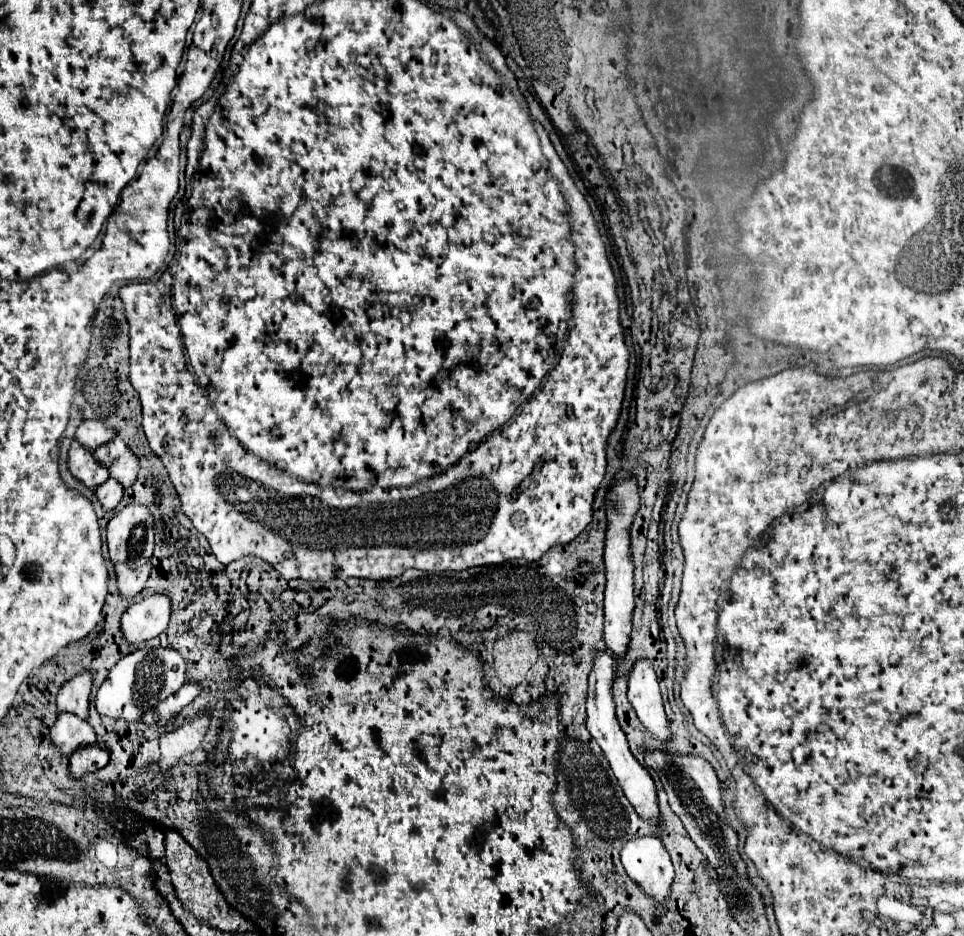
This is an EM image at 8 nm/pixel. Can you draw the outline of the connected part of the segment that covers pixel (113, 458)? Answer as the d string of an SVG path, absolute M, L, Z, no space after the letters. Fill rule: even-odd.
M113 438L109 444L99 446L93 454L95 462L109 468L109 476L115 478L123 488L129 488L139 472L139 462L129 446L121 438Z

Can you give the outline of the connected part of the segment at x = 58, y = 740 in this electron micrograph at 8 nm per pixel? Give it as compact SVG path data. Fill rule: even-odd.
M59 714L55 726L51 728L51 740L53 746L59 748L59 752L69 758L77 748L95 744L95 732L87 722L81 722L75 714Z

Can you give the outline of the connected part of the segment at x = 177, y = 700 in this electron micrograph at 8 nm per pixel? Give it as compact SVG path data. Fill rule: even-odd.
M185 682L185 686L175 694L169 696L165 702L161 702L159 706L155 706L147 716L145 716L145 724L149 726L167 726L171 724L171 720L189 704L195 700L195 696L199 694L199 684L191 684Z

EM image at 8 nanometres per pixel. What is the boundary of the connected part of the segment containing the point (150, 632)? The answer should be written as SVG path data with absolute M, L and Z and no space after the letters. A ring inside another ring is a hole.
M153 594L153 596L145 596L141 602L129 606L121 618L121 634L129 644L139 644L145 640L151 640L155 636L159 636L167 624L169 624L169 614L171 614L171 604L169 598L165 594Z

